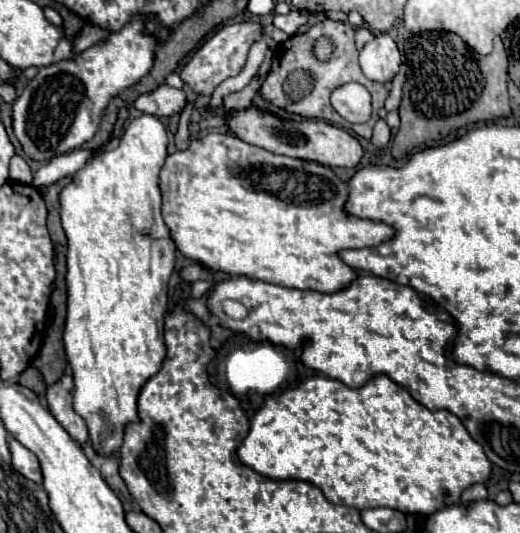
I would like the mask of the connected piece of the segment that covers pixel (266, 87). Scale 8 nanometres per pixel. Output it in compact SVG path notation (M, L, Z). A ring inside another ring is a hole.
M325 20L325 22L319 22L315 26L311 26L305 34L295 34L291 36L287 42L283 42L281 46L275 48L275 56L273 56L273 64L271 64L271 72L267 74L267 78L263 80L263 86L261 86L261 94L265 100L271 100L275 106L279 108L285 108L287 112L295 112L295 114L301 114L305 118L317 118L321 120L323 116L327 118L327 122L333 122L333 124L343 124L345 128L353 130L357 136L369 140L371 138L371 130L377 122L377 110L383 106L389 90L385 84L377 84L377 82L371 82L369 78L365 78L365 74L361 72L359 68L359 62L357 62L357 48L353 44L353 26L351 24L345 24L345 22L333 22L333 20ZM327 36L333 44L333 58L327 60L327 62L321 62L319 58L315 58L315 52L313 52L313 46L315 46L315 40L317 38L323 38ZM347 82L359 82L363 84L371 96L373 96L373 118L367 122L367 124L347 124L345 120L341 120L341 116L333 110L331 102L329 102L329 96L335 88L347 84Z

